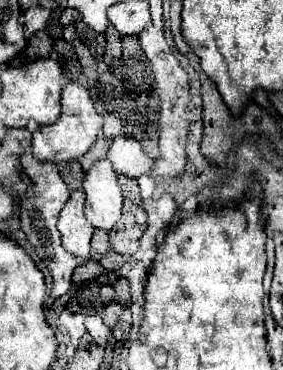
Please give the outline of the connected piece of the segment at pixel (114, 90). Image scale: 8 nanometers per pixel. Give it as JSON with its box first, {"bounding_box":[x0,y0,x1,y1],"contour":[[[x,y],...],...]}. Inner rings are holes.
{"bounding_box":[64,21,160,139],"contour":[[[82,21],[64,29],[64,41],[68,41],[82,65],[82,73],[88,81],[90,97],[96,111],[104,119],[104,137],[114,139],[118,135],[142,139],[158,139],[160,125],[160,97],[152,89],[152,67],[148,61],[140,61],[140,41],[136,37],[122,37],[110,24],[108,35],[98,35]]]}

